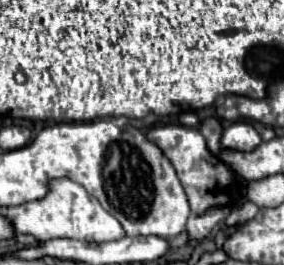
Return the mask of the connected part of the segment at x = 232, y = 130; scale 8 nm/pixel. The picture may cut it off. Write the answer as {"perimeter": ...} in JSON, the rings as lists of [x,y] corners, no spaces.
{"perimeter":[[[248,122],[230,124],[224,130],[224,136],[222,136],[222,146],[224,148],[234,148],[234,150],[242,150],[242,152],[250,152],[260,142],[262,142],[262,138],[260,138],[258,130]]]}

